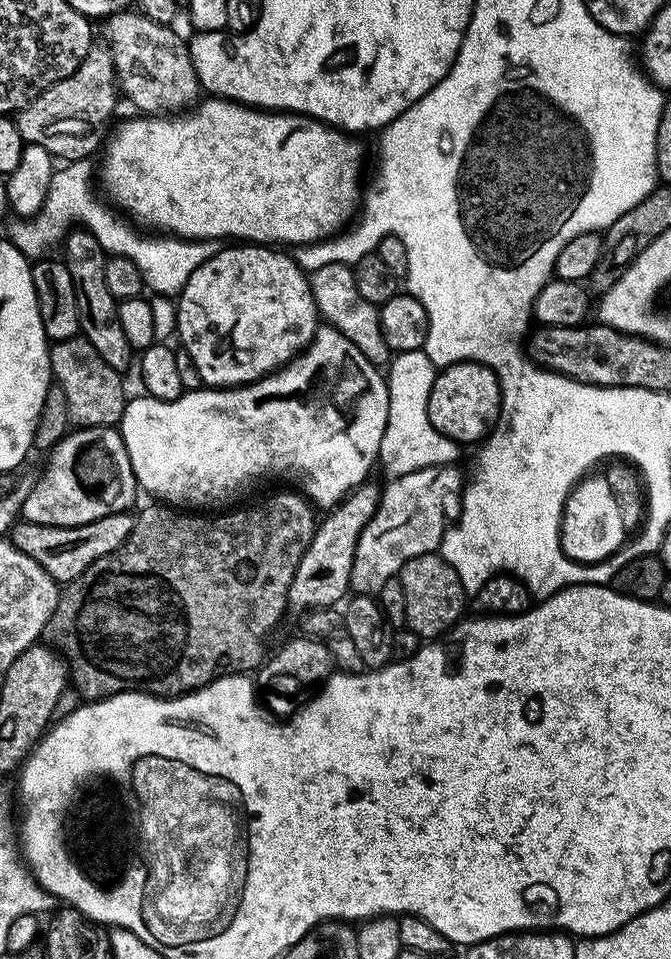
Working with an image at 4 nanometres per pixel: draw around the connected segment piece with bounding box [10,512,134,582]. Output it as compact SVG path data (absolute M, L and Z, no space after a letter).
M128 512L110 514L89 524L69 528L42 526L21 519L13 524L10 539L14 546L18 546L18 550L22 550L22 554L30 554L30 558L34 558L34 562L38 562L38 566L42 566L46 574L50 574L58 582L67 582L77 580L89 566L98 562L98 558L118 550L118 546L126 542L133 523L133 517Z

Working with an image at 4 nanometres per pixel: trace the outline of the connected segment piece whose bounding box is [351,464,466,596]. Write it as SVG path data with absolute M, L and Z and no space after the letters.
M450 464L423 468L389 479L389 484L383 485L378 510L374 518L366 522L354 550L353 593L376 596L384 583L400 575L402 566L410 562L410 558L439 549L446 525L460 510L458 494L464 491L466 476L458 469Z

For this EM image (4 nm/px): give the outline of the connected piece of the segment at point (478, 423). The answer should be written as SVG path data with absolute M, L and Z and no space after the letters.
M451 364L437 371L429 394L428 414L434 430L446 438L461 446L475 445L487 437L500 419L500 379L485 364Z

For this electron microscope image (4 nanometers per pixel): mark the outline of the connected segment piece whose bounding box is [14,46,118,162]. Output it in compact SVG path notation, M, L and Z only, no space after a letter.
M94 46L74 74L54 82L39 92L25 108L15 113L18 134L22 134L25 144L42 146L42 150L54 158L60 159L61 156L61 161L87 160L105 139L104 127L116 108L116 96L118 100L118 81L112 51L106 46Z

